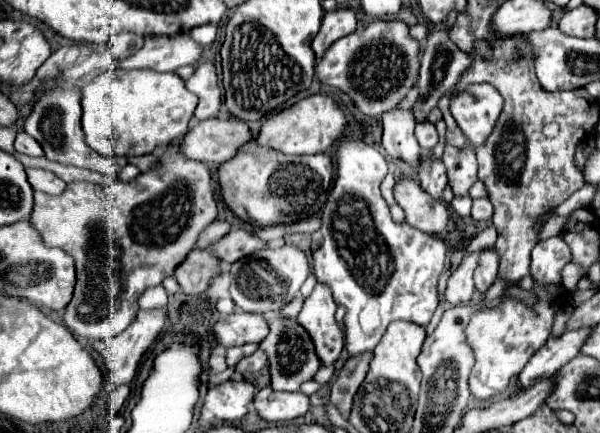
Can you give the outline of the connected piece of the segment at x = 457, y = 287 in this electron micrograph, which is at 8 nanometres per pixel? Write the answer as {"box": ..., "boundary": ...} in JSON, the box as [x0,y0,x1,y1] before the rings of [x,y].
{"box":[446,253,480,305],"boundary":[[[480,253],[466,257],[462,261],[462,265],[458,265],[458,269],[448,279],[446,301],[450,305],[466,305],[474,299],[474,279],[472,279],[472,275],[474,275],[474,269],[478,265],[478,255]]]}

